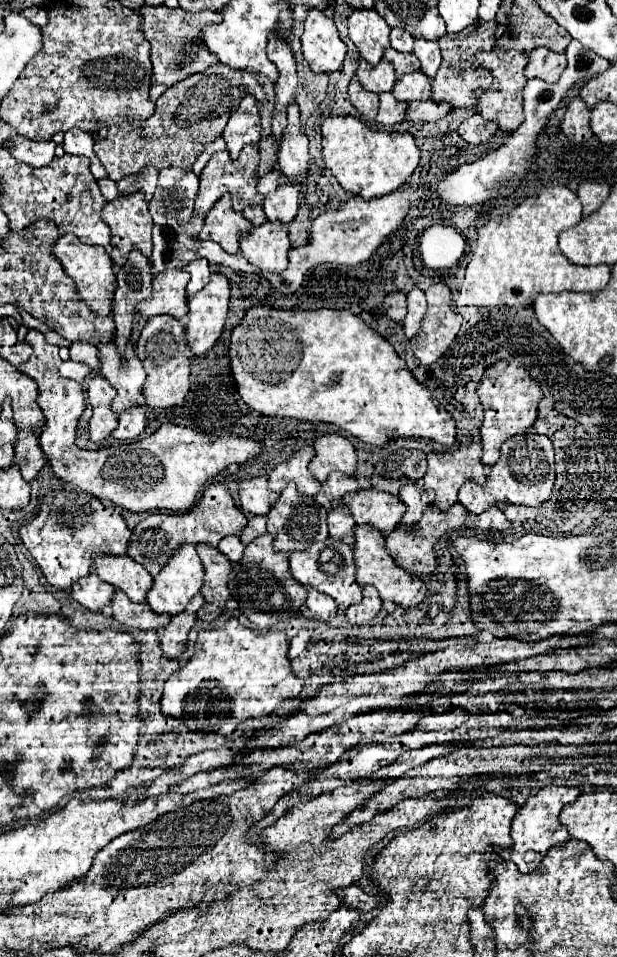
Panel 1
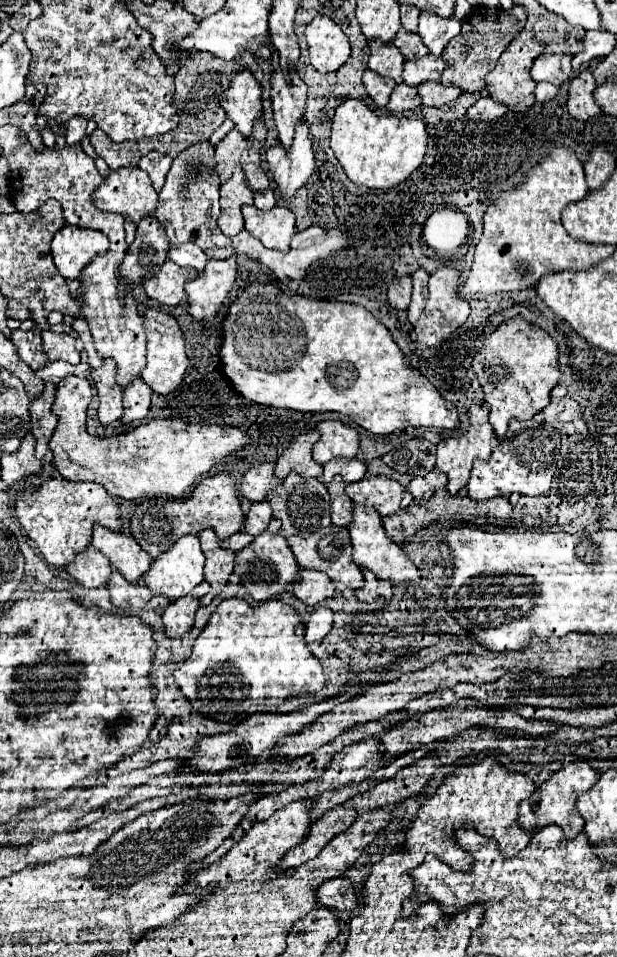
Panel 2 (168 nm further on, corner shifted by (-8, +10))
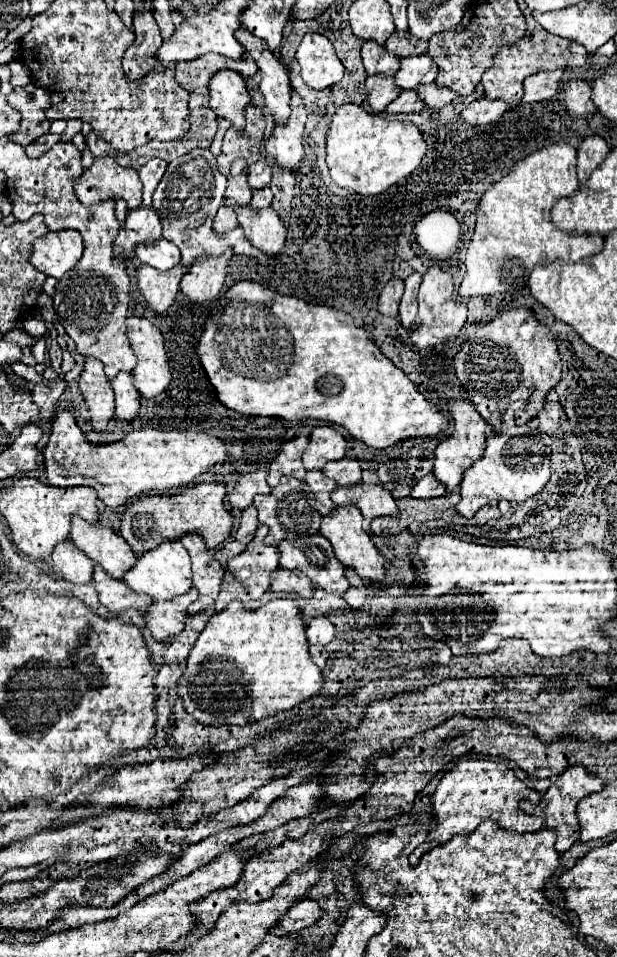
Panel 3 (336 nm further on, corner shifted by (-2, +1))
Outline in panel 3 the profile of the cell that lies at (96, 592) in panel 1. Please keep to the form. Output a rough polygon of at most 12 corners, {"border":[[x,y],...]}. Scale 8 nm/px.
{"border":[[72,541],[52,551],[58,577],[88,585],[94,563]]}

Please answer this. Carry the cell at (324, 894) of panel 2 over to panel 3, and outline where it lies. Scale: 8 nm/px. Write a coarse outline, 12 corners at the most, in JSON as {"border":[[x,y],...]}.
{"border":[[302,899],[274,927],[276,935],[298,933],[320,919],[320,903]]}

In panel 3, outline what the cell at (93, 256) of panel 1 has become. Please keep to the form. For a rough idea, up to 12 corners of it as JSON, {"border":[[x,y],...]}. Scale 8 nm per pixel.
{"border":[[78,231],[40,237],[30,257],[48,277],[62,279],[84,253]]}

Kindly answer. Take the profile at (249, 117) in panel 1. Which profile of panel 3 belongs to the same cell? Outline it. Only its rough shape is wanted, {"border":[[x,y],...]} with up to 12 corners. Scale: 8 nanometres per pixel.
{"border":[[240,73],[212,77],[210,107],[238,131],[250,93]]}

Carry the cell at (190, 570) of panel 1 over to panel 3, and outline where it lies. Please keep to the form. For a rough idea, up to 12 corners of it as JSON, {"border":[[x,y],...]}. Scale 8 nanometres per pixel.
{"border":[[180,541],[136,559],[126,585],[152,599],[192,587],[190,555]]}

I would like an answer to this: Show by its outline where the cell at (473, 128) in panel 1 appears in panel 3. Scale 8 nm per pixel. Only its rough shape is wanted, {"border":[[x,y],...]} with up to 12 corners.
{"border":[[476,99],[462,119],[470,125],[498,121],[506,111],[502,99]]}

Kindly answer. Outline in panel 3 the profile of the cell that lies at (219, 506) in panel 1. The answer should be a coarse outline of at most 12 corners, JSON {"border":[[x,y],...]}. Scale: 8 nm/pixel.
{"border":[[224,484],[140,497],[120,535],[138,557],[188,533],[216,549],[232,531]]}

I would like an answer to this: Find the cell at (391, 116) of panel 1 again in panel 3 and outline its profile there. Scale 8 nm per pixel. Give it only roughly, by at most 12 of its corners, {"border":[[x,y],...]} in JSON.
{"border":[[402,91],[386,107],[386,113],[422,111],[416,91]]}

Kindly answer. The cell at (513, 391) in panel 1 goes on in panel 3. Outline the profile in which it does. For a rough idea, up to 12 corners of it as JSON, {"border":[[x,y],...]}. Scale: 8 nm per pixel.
{"border":[[528,309],[486,323],[454,357],[494,431],[510,403],[536,417],[560,381],[552,335]]}

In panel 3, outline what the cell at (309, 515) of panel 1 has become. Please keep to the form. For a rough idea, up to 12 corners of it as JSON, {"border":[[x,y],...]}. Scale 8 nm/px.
{"border":[[282,477],[256,495],[266,543],[320,533],[322,515],[304,481]]}

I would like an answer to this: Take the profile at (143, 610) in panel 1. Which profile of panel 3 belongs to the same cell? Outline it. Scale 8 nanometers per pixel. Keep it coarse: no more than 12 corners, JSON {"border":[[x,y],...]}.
{"border":[[94,569],[100,603],[110,611],[152,605],[126,583]]}

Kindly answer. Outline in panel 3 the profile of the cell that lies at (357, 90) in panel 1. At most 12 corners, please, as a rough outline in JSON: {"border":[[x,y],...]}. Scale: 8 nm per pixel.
{"border":[[392,77],[366,79],[366,97],[374,113],[382,113],[402,89]]}

